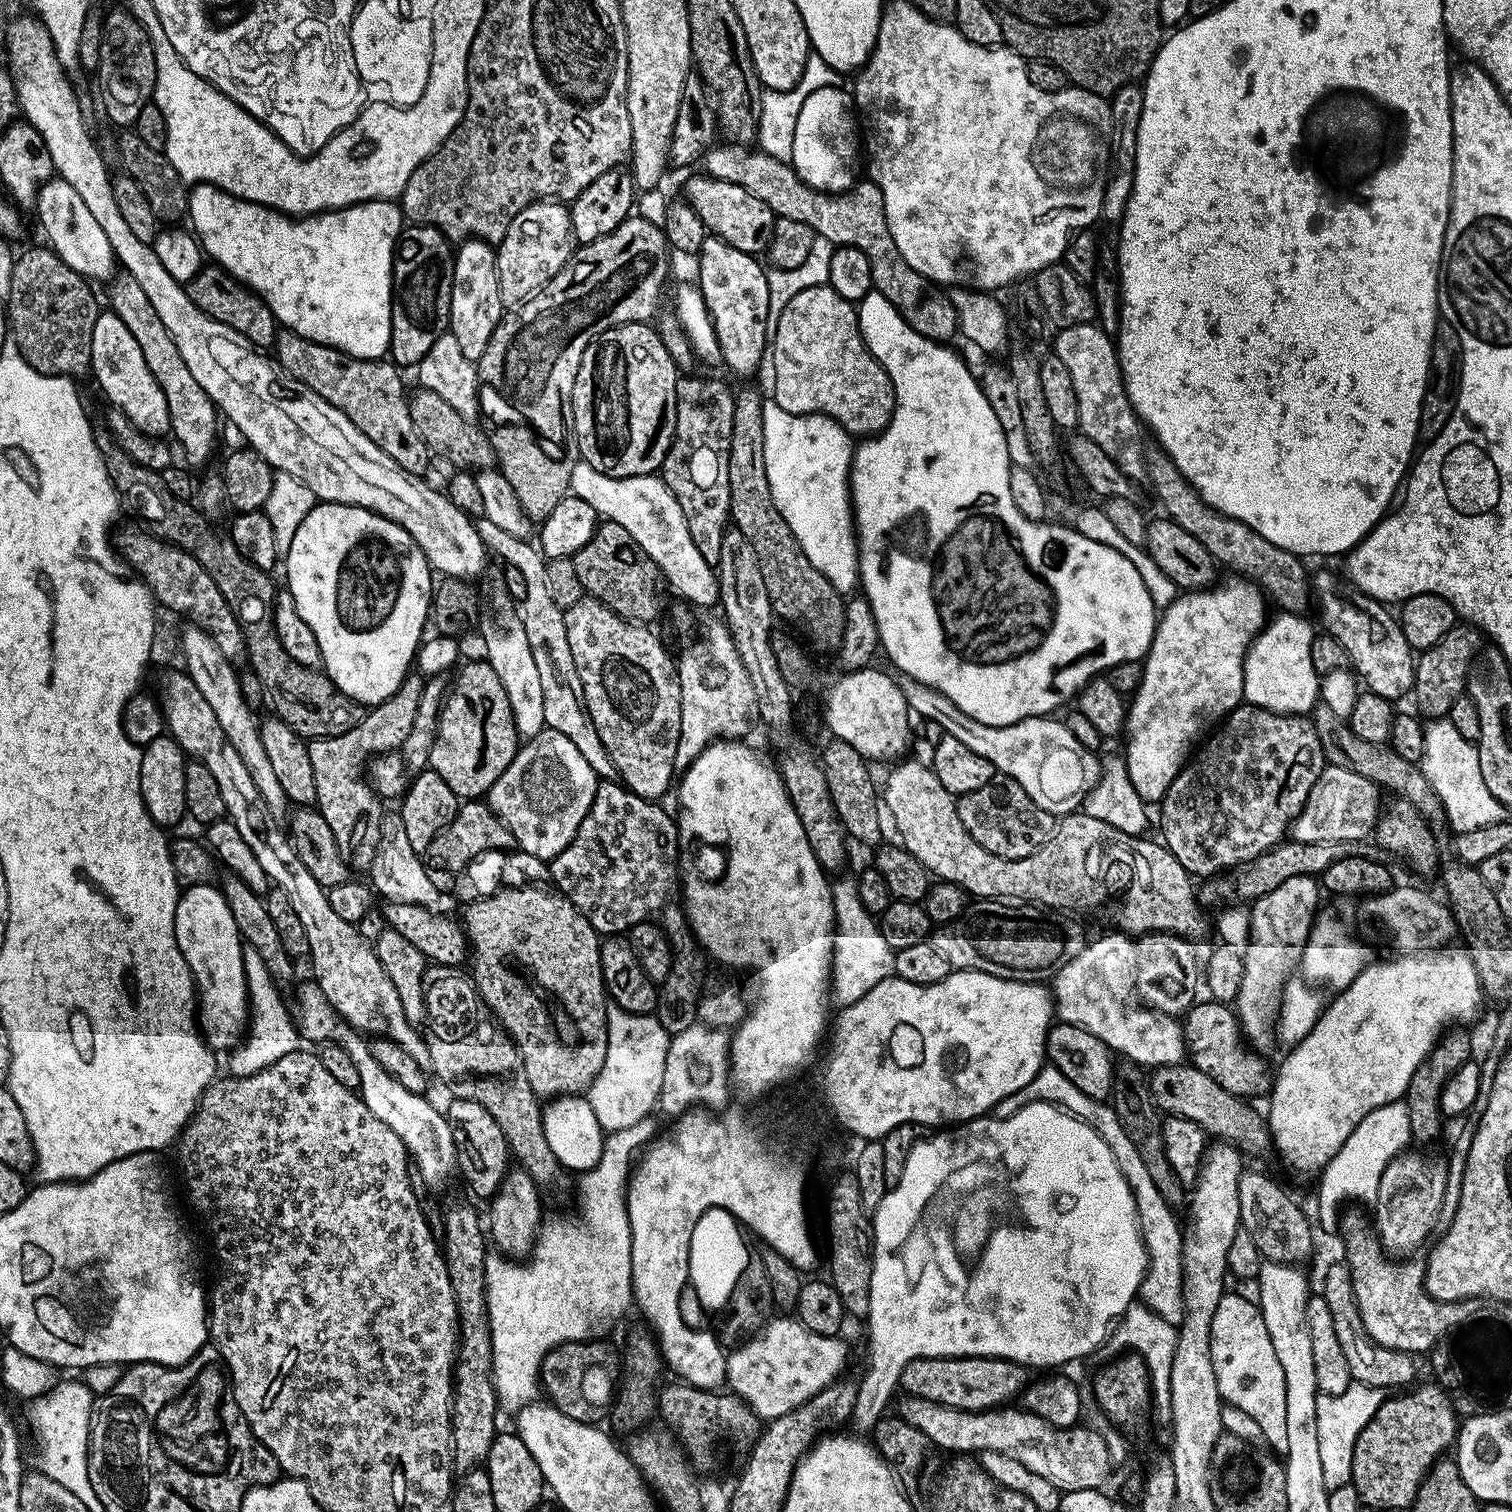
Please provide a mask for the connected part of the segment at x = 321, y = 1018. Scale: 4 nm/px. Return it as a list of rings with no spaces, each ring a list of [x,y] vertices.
[[[308,982],[300,988],[300,993],[296,996],[296,1004],[300,1007],[300,1016],[298,1012],[298,1031],[305,1041],[316,1040],[315,1042],[331,1042],[342,1046],[342,1050],[346,1050],[346,1054],[350,1054],[350,1058],[354,1058],[354,1066],[358,1066],[358,1078],[360,1079],[360,1087],[358,1095],[360,1099],[366,1102],[366,1106],[370,1110],[370,1114],[374,1114],[381,1122],[386,1122],[386,1126],[390,1126],[390,1130],[394,1130],[394,1134],[398,1134],[398,1138],[402,1138],[404,1148],[408,1151],[411,1163],[417,1166],[422,1172],[422,1176],[432,1190],[437,1190],[444,1184],[448,1172],[455,1173],[456,1167],[456,1147],[454,1146],[454,1138],[452,1131],[448,1125],[448,1117],[443,1111],[440,1112],[434,1105],[428,1101],[427,1095],[419,1096],[410,1090],[406,1090],[406,1086],[402,1086],[402,1082],[398,1082],[383,1066],[374,1058],[369,1041],[365,1039],[356,1029],[351,1028],[345,1020],[340,1019],[339,1014],[334,1011],[330,1002],[326,998],[326,994],[322,994],[322,990],[315,982]]]

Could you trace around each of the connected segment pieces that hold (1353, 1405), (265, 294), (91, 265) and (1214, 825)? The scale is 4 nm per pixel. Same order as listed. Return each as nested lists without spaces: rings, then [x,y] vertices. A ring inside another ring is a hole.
[[[1356,1381],[1340,1395],[1317,1395],[1315,1422],[1318,1431],[1318,1452],[1322,1461],[1323,1482],[1329,1491],[1351,1483],[1353,1447],[1357,1436],[1369,1424],[1370,1418],[1381,1408],[1387,1397],[1387,1389],[1368,1387]]]
[[[213,184],[191,185],[188,193],[187,219],[192,219],[190,225],[203,251],[213,256],[215,263],[224,268],[233,278],[241,280],[249,290],[256,292],[270,306],[276,316],[277,325],[283,326],[287,331],[298,334],[307,340],[325,344],[344,352],[348,356],[357,356],[363,360],[379,360],[388,352],[388,343],[392,333],[392,261],[396,250],[396,242],[400,239],[402,229],[406,224],[406,217],[399,203],[391,200],[367,200],[361,204],[351,204],[349,208],[333,208],[330,212],[317,212],[310,216],[293,218],[274,208],[267,208],[258,202],[250,202],[238,198],[234,194],[222,191]]]
[[[57,176],[48,180],[36,196],[34,210],[38,212],[40,224],[49,240],[49,247],[58,253],[72,270],[88,280],[108,282],[113,279],[118,261],[110,246],[110,238],[102,234],[102,226],[98,225],[98,221],[71,184]]]
[[[1247,702],[1229,712],[1207,740],[1170,782],[1159,805],[1164,847],[1196,878],[1211,878],[1225,870],[1235,870],[1281,843],[1326,765],[1322,742],[1307,715],[1271,712]]]

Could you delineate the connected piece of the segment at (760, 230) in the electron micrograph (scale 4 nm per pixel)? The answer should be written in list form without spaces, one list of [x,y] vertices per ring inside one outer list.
[[[707,174],[692,176],[682,192],[683,199],[702,218],[704,227],[709,233],[730,242],[738,250],[753,254],[767,253],[770,242],[774,238],[774,226],[777,216],[772,213],[766,202],[754,198],[750,190],[742,190],[742,186],[734,186],[734,182],[722,182]]]

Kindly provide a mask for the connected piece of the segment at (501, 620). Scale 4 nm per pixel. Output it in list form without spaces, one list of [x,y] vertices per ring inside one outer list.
[[[496,578],[492,584],[492,614],[493,628],[484,632],[484,644],[488,647],[486,659],[490,666],[494,666],[494,674],[502,678],[502,686],[506,686],[506,698],[510,698],[517,734],[522,738],[537,736],[546,727],[542,710],[542,678],[538,678],[538,662],[534,662],[524,621],[500,578]]]

